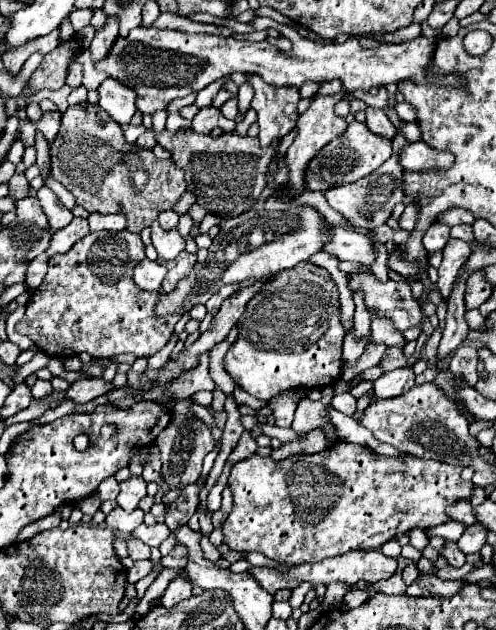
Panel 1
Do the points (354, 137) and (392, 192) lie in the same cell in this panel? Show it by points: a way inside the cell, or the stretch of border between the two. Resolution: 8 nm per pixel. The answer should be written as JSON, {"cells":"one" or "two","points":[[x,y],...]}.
{"cells":"two","points":[[326,193],[327,190],[340,186],[342,183],[355,183],[357,180],[368,176],[371,172],[378,170],[379,166],[384,164],[396,152]]}

